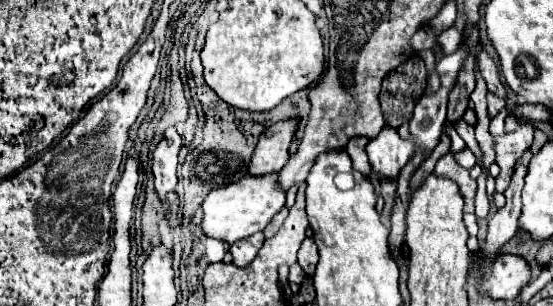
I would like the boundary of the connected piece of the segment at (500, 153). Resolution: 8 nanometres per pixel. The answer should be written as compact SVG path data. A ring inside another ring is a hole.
M522 124L514 132L492 136L496 164L500 166L500 174L496 176L496 192L504 192L508 188L514 172L514 160L518 160L518 156L530 146L530 134L534 134L534 124Z

